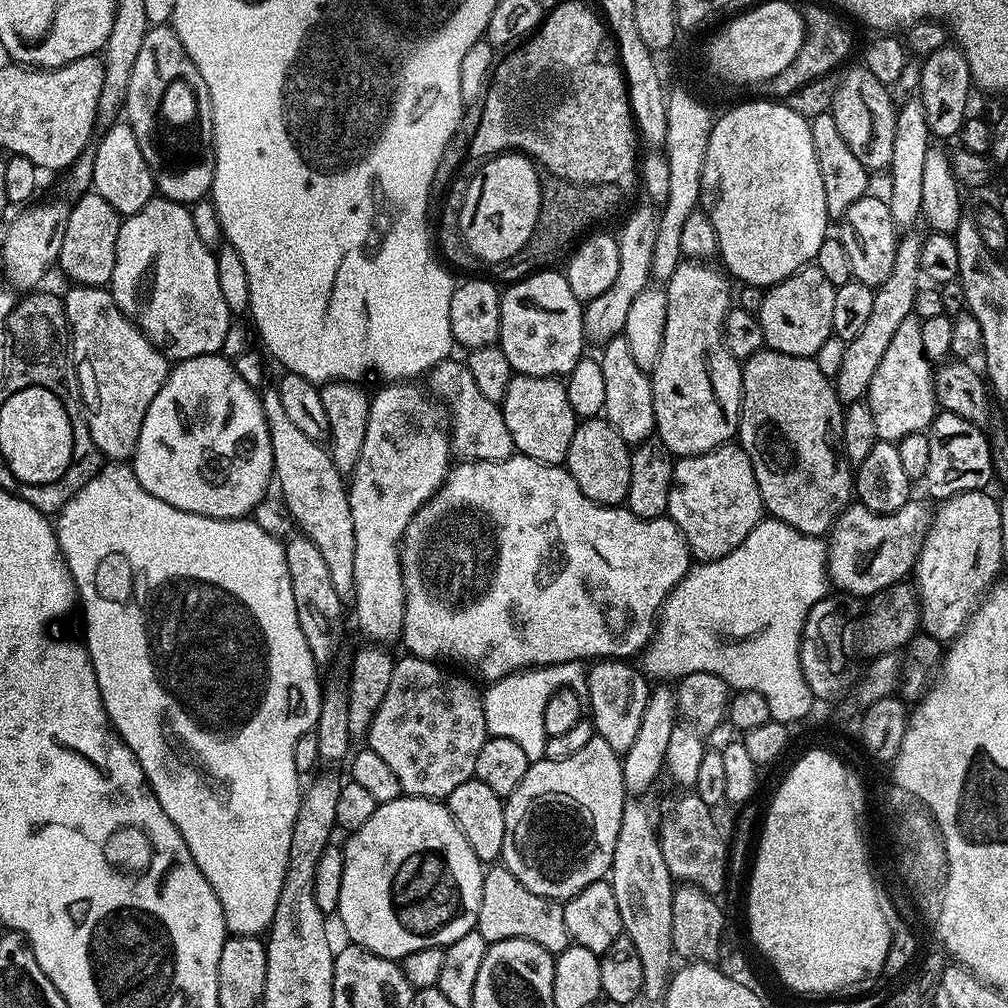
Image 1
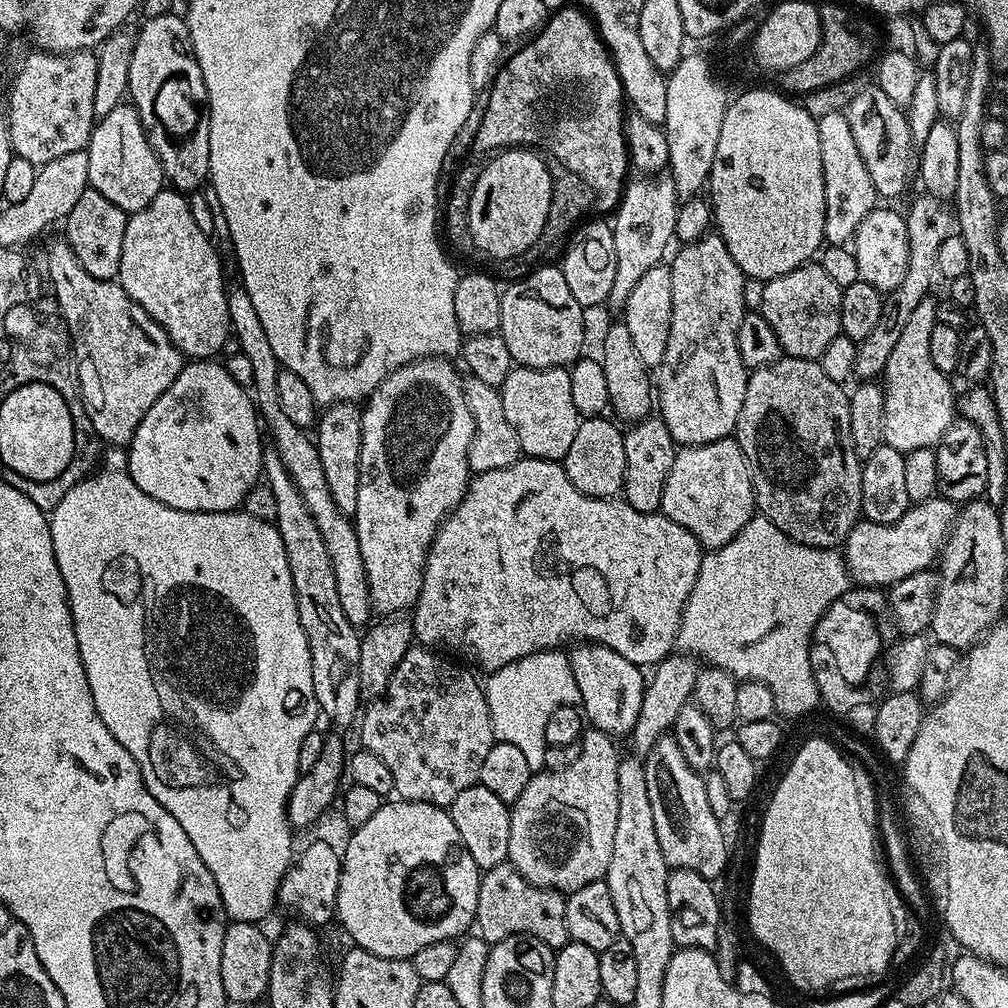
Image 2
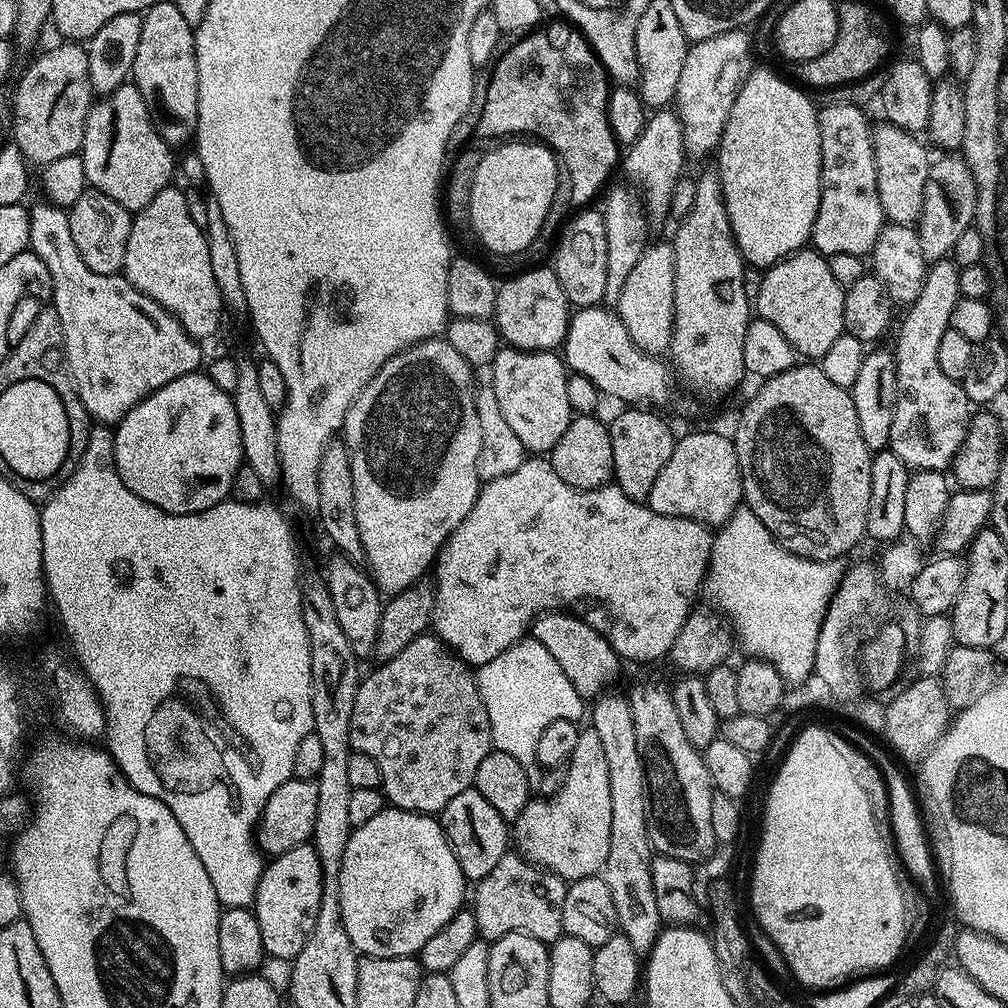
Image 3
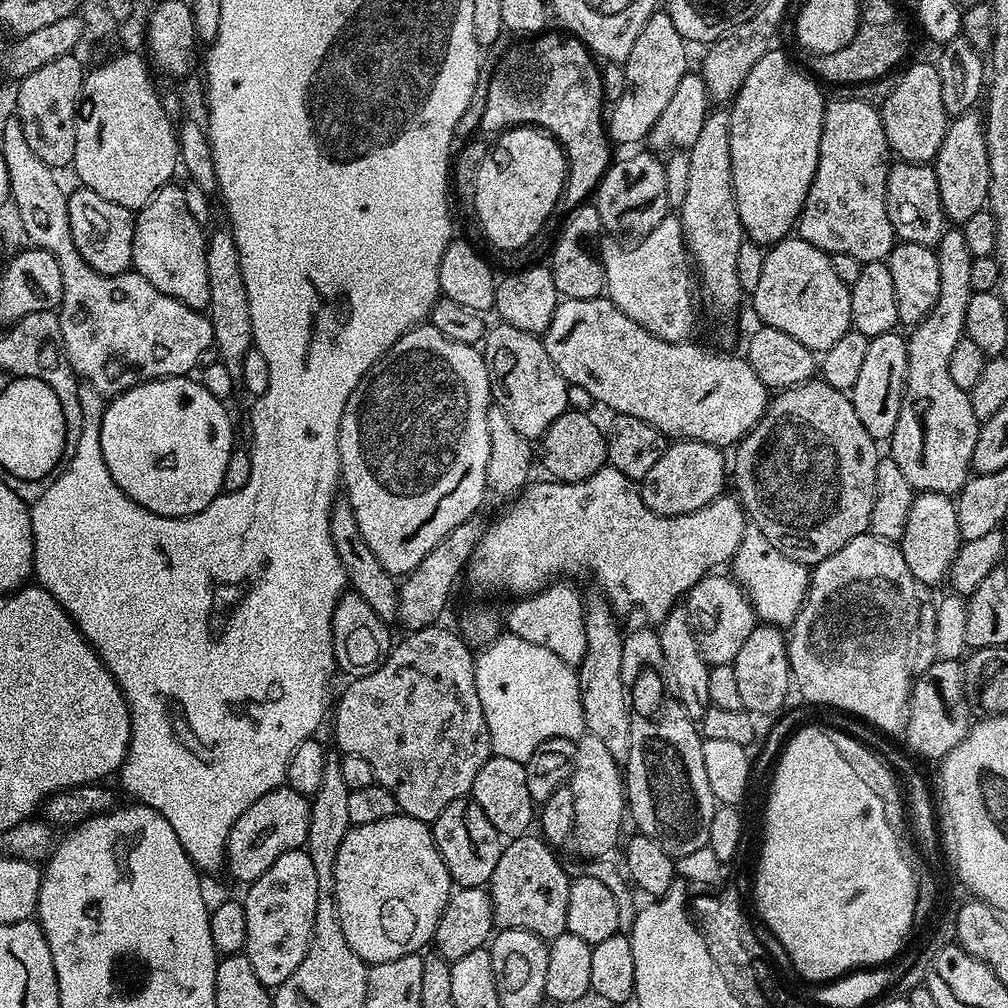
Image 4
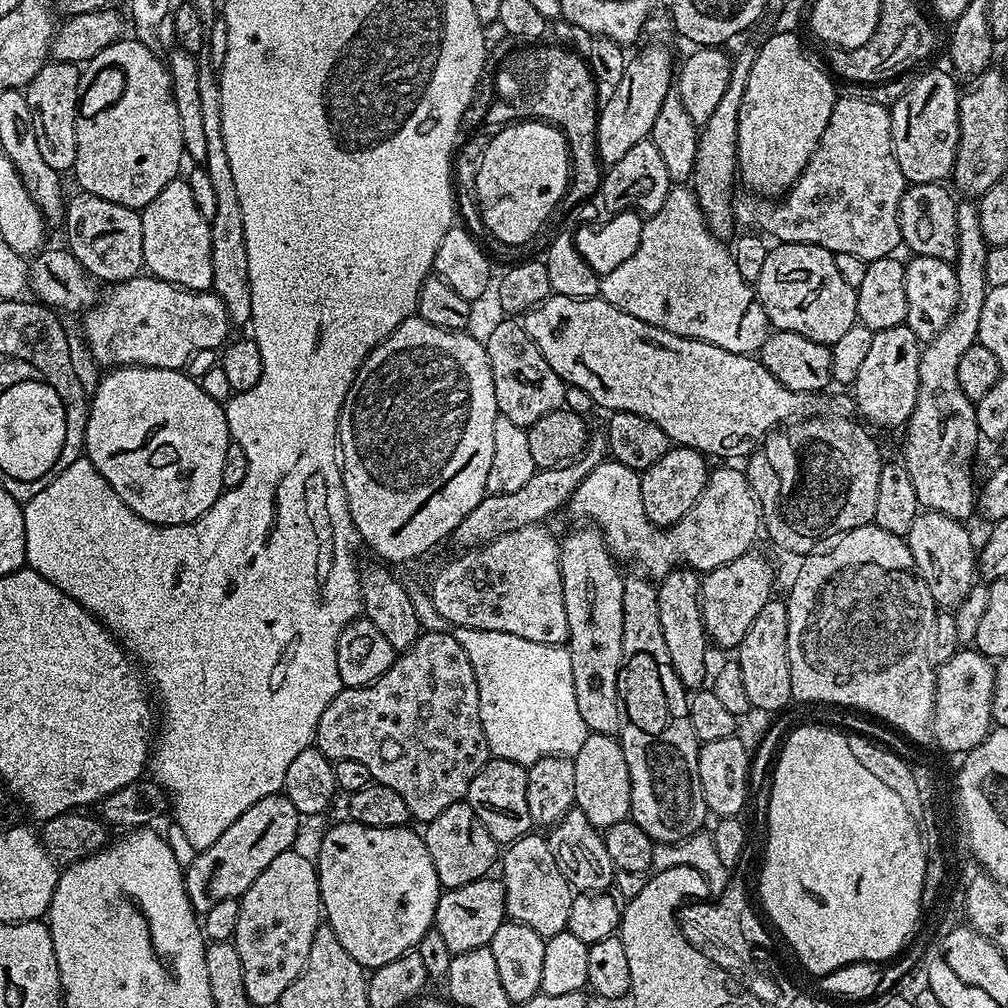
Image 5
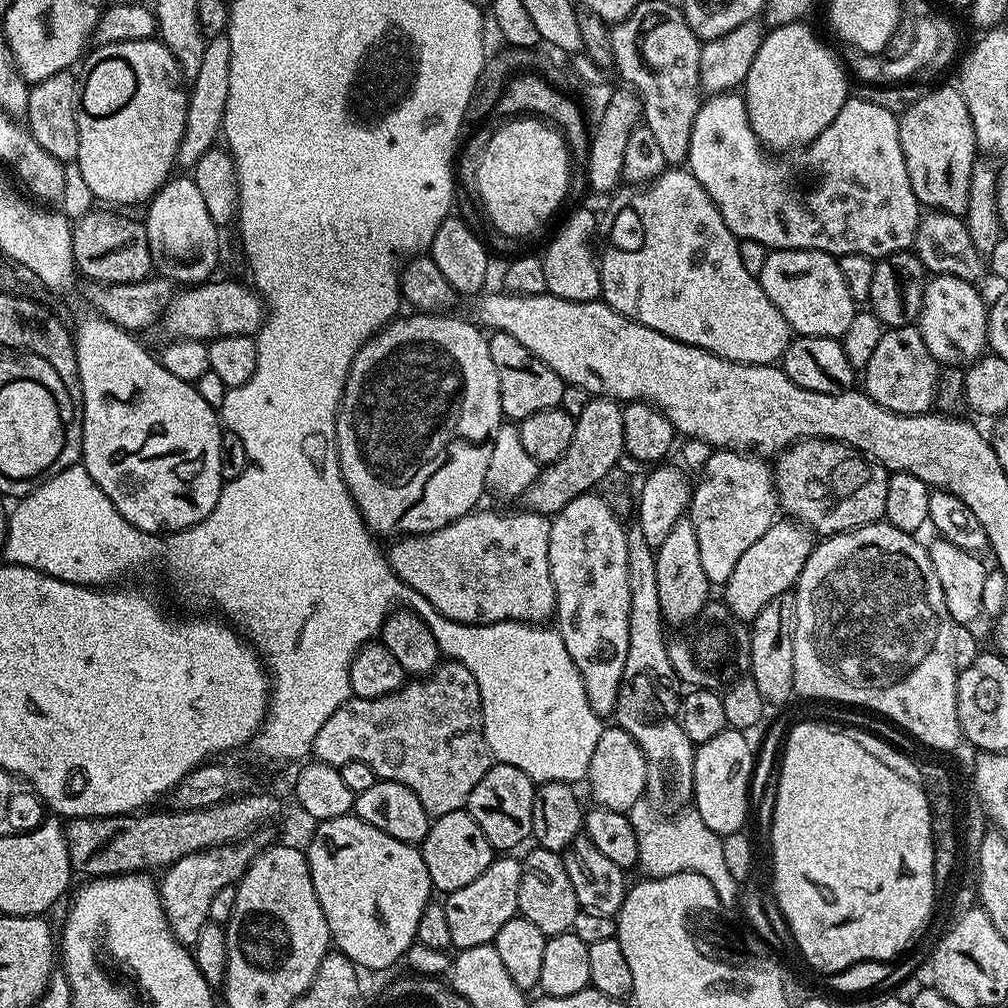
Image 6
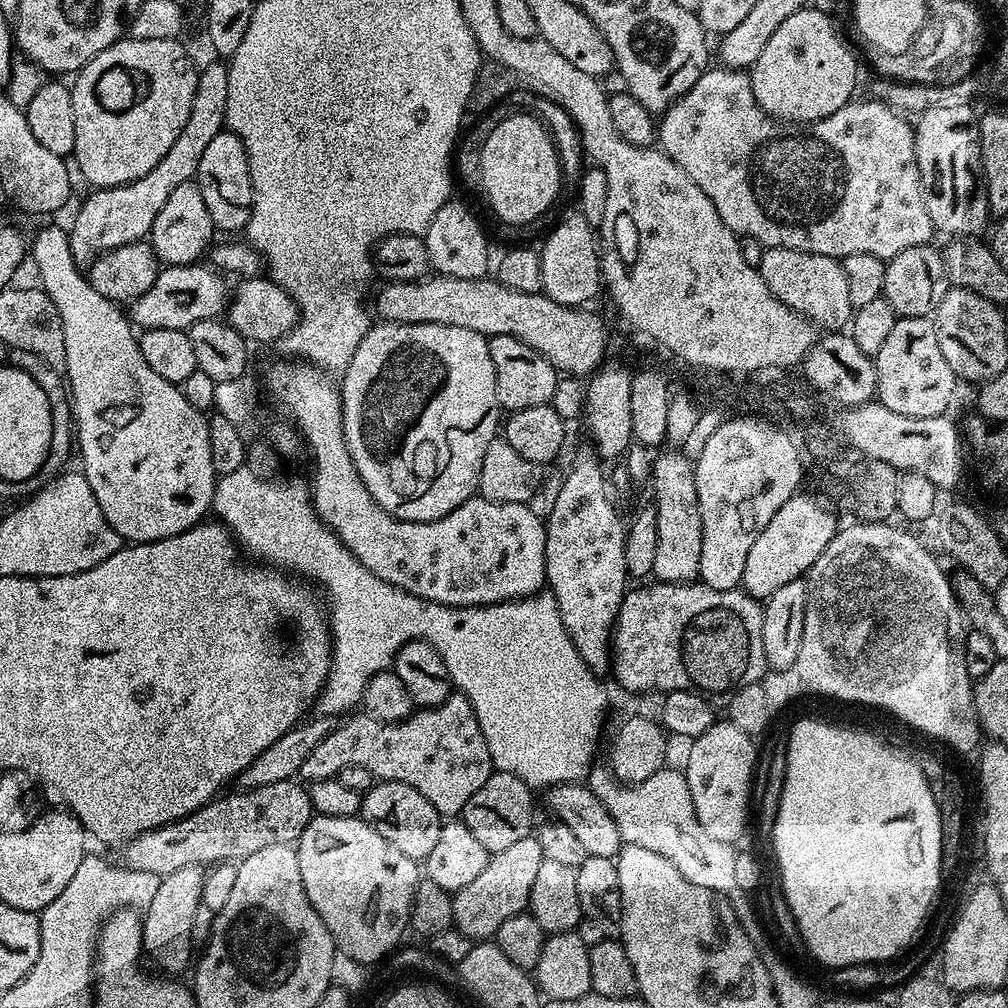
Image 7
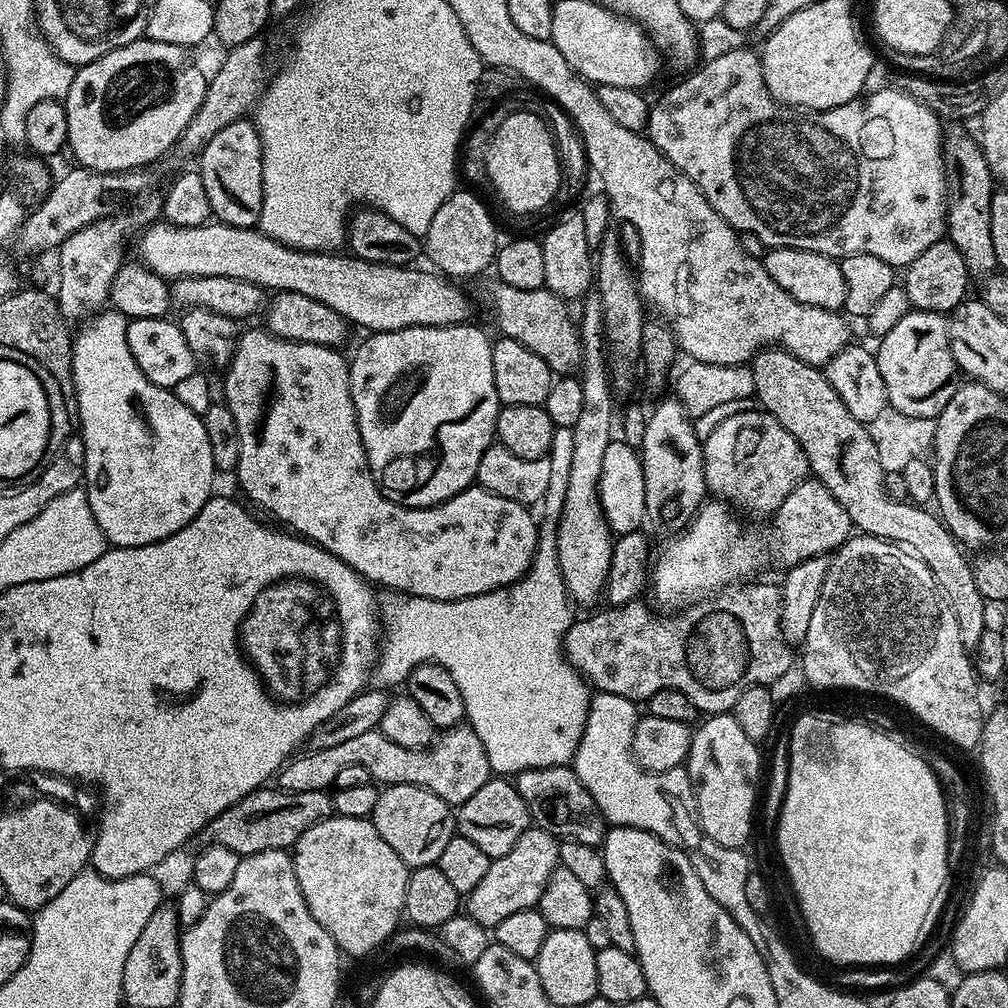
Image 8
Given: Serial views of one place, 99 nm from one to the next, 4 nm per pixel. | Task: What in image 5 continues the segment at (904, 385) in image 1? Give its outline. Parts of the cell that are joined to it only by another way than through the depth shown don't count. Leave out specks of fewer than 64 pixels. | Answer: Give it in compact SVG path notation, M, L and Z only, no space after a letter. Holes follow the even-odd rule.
M964 198L956 205L958 218L958 254L954 261L958 278L958 302L956 303L950 322L933 340L923 345L918 366L918 402L914 402L914 414L903 429L904 457L902 463L910 474L910 482L914 482L914 494L918 494L921 509L946 514L961 522L978 512L978 484L972 481L972 455L976 452L976 443L982 437L976 421L976 405L962 392L958 382L958 362L962 354L977 343L978 321L982 314L982 302L986 302L988 283L986 282L986 258L988 243L984 237L984 227L980 221L980 209L971 199Z

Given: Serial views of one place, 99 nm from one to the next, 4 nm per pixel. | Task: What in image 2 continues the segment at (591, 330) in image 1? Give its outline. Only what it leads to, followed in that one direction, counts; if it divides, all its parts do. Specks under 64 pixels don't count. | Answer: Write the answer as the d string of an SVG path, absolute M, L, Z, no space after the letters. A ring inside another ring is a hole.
M645 175L638 180L629 179L620 198L618 207L615 209L614 217L611 221L612 233L614 234L614 254L616 255L616 269L614 270L614 286L610 286L607 307L623 309L624 304L630 298L630 290L638 286L638 278L646 274L654 265L661 263L665 259L664 251L668 248L668 243L673 243L676 234L676 210L678 207L678 197L676 187L671 175Z

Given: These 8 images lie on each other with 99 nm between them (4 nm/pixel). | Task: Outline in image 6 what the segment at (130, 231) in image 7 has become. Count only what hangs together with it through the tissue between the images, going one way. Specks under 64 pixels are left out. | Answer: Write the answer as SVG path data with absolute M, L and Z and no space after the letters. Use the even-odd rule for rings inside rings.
M221 34L205 43L201 69L198 76L191 81L188 90L187 120L184 127L182 142L176 155L177 165L183 169L196 166L206 150L215 147L223 131L226 101L230 86L230 42L227 35Z

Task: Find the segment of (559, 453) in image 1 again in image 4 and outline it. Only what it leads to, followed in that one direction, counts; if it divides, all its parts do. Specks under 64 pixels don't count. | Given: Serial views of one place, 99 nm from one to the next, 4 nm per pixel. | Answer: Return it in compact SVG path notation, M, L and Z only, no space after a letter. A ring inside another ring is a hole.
M496 322L493 328L491 325L487 329L482 351L490 365L495 407L501 408L506 418L510 418L510 426L514 426L518 434L522 434L529 442L539 441L554 418L569 411L569 383L554 366L554 362L550 362L550 354L546 354L543 339L535 332Z

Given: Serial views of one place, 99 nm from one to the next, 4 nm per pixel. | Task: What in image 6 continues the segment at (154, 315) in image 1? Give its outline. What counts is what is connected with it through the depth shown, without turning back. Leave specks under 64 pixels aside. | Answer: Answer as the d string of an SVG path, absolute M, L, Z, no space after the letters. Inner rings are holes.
M173 175L147 201L148 217L143 217L142 223L155 271L177 285L195 286L205 283L215 273L212 271L220 256L220 236L216 233L219 232L218 226L210 218L198 186L191 175L182 175Z

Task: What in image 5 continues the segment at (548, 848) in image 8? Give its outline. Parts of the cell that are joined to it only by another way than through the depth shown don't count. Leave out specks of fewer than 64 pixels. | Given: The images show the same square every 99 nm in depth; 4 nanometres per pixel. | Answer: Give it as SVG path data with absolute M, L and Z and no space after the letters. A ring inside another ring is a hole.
M489 874L466 886L449 888L441 895L436 907L434 931L442 934L452 953L489 947L498 926L506 922L506 890L503 879Z

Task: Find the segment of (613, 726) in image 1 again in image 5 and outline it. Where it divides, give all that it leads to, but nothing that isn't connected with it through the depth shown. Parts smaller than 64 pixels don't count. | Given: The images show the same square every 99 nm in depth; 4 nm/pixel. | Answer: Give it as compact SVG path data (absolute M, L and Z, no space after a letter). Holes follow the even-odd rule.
M543 523L531 524L513 532L507 532L488 544L461 551L460 556L448 560L432 576L430 595L434 610L438 610L440 620L452 625L453 629L494 630L506 634L518 634L526 642L567 645L570 622L566 622L566 602L562 594L562 574L560 573L560 545L557 537L552 537L544 529Z

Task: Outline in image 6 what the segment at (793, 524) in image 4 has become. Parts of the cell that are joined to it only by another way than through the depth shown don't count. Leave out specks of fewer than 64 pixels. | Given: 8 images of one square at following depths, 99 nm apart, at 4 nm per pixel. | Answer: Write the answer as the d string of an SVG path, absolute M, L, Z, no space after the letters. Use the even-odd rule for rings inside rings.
M801 440L785 452L774 464L776 499L795 523L825 538L884 520L890 475L886 468L837 440Z

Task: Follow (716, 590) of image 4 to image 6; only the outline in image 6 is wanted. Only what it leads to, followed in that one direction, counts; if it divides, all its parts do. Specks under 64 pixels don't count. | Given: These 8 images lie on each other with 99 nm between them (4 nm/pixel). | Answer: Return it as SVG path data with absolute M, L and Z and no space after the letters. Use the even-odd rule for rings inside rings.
M788 518L777 519L770 526L770 530L766 530L766 534L762 534L762 538L758 538L758 542L754 542L754 546L750 546L750 550L746 550L742 558L738 558L738 566L734 566L734 572L722 585L723 603L728 605L728 609L739 620L755 620L771 600L784 592L793 591L813 547L813 537L801 525Z

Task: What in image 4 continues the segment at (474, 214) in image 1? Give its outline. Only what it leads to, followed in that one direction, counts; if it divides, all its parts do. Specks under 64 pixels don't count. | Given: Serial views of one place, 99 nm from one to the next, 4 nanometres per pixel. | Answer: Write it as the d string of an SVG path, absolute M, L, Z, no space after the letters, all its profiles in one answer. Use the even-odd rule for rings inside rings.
M517 126L501 131L496 145L488 153L479 157L476 174L476 191L471 193L470 200L476 207L476 220L484 231L484 236L496 248L505 248L505 253L512 253L526 246L537 234L548 218L556 212L556 203L564 188L568 174L568 158L560 143L545 134L539 128Z

